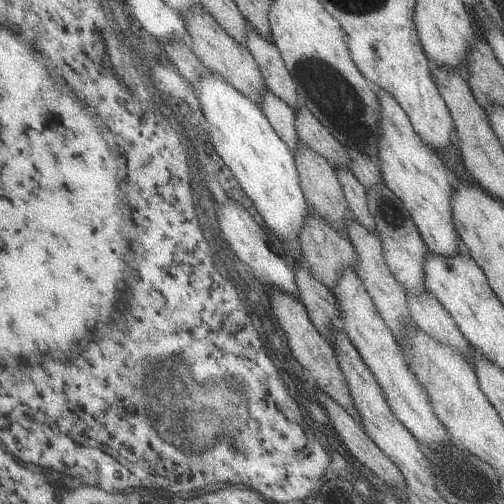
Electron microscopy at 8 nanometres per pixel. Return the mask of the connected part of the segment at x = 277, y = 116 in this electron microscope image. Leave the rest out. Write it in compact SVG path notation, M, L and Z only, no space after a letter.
M268 90L259 96L259 107L266 115L272 128L278 133L278 136L281 136L281 139L289 146L291 152L294 152L297 149L297 142L300 140L296 134L293 108Z

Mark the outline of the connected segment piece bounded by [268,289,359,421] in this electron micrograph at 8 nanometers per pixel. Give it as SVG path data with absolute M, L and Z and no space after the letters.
M270 289L268 294L272 312L276 315L277 322L284 330L284 334L286 334L294 358L312 374L316 384L318 384L318 388L324 394L327 394L336 404L342 406L346 412L349 412L358 421L358 409L354 406L354 401L351 399L336 353L330 342L317 331L317 328L308 318L305 306L296 297L278 289Z

